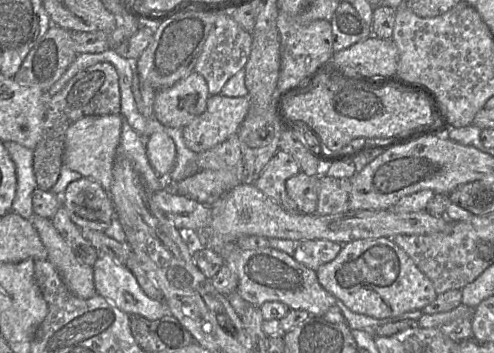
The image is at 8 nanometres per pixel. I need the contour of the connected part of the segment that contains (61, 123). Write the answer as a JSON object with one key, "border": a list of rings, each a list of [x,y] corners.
{"border":[[[107,62],[97,63],[78,72],[55,96],[49,97],[43,131],[33,150],[33,168],[37,186],[51,191],[59,179],[63,166],[66,133],[79,119],[86,116],[118,115],[121,110],[119,76],[116,68]]]}

